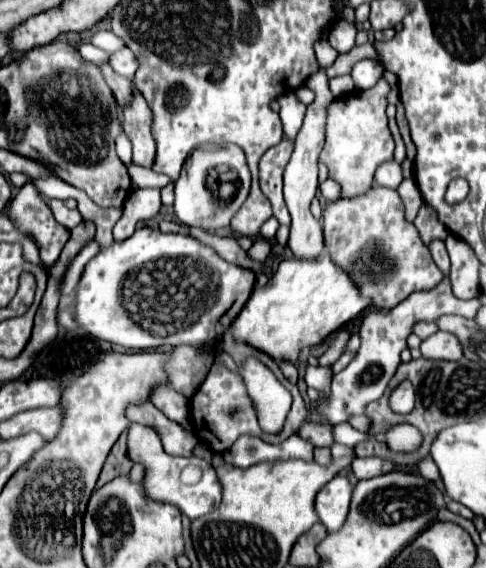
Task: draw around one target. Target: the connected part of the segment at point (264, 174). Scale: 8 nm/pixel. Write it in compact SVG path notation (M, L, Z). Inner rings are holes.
M284 135L282 141L268 149L260 161L260 187L272 203L274 217L284 225L290 225L290 215L282 197L282 173L288 165L288 159L292 157L292 147L294 139Z

